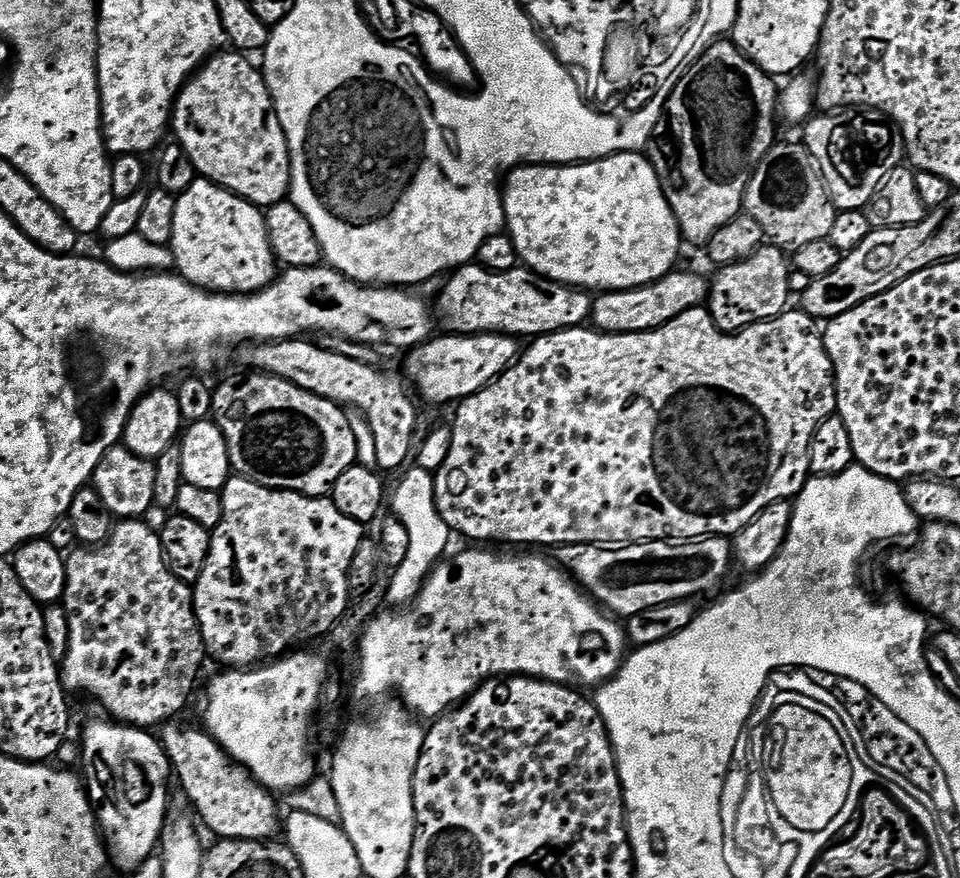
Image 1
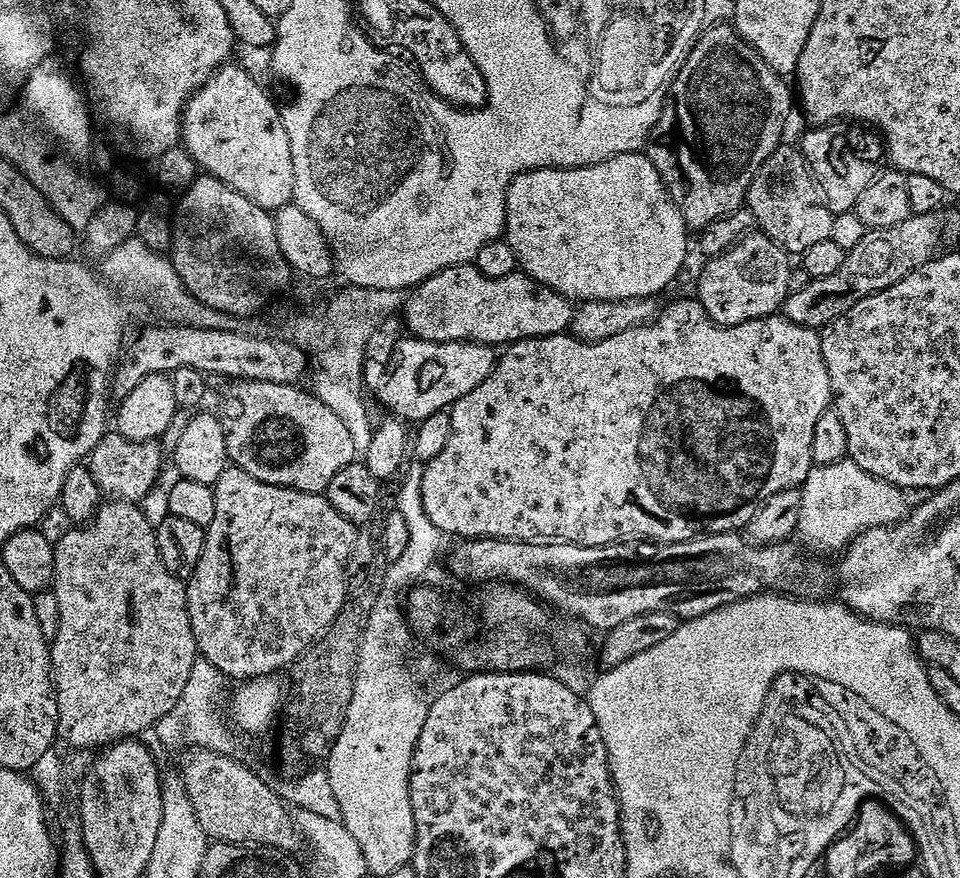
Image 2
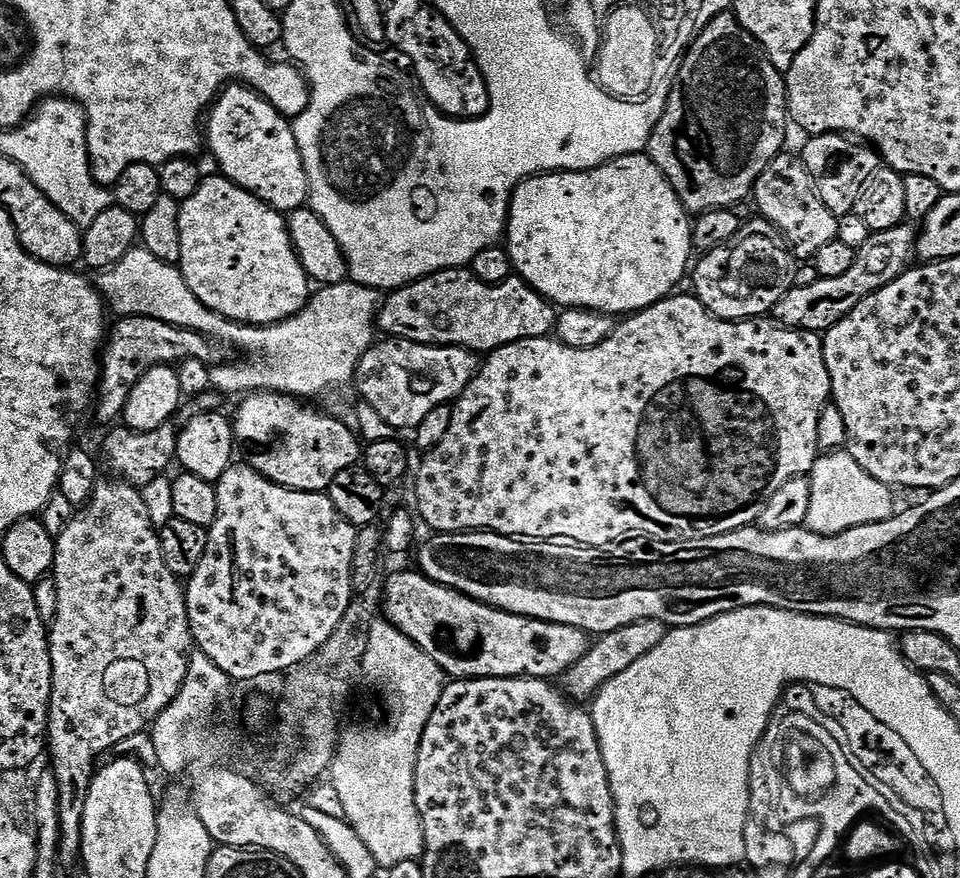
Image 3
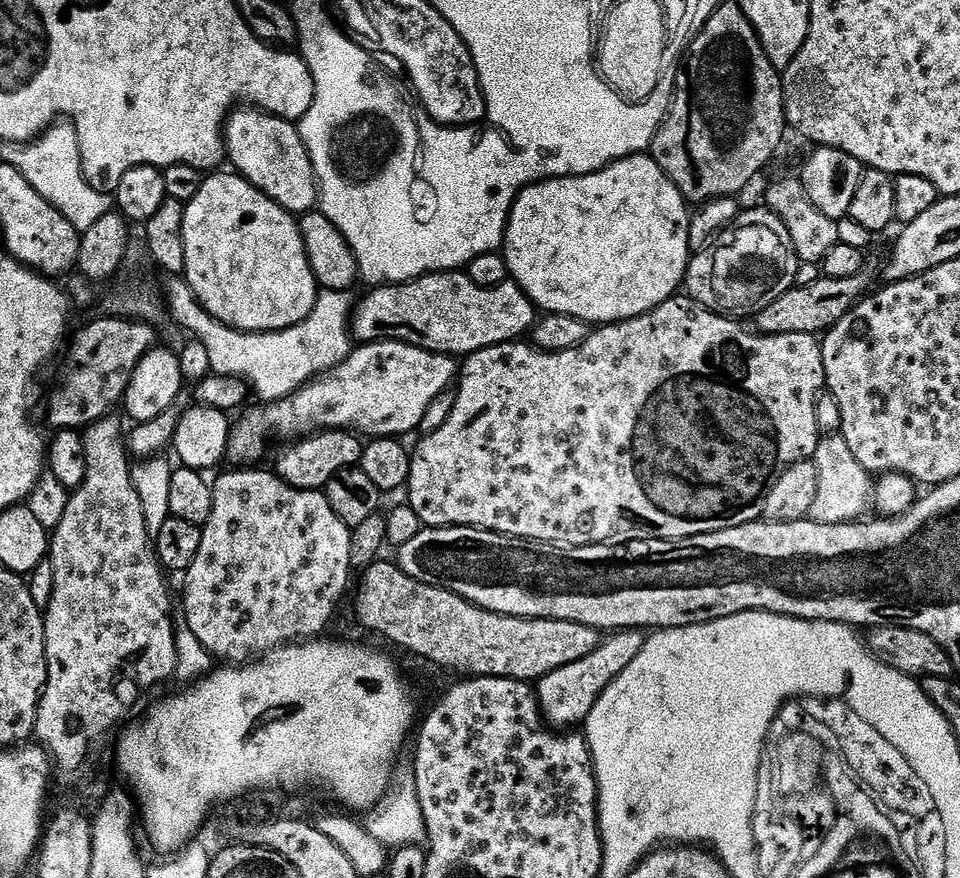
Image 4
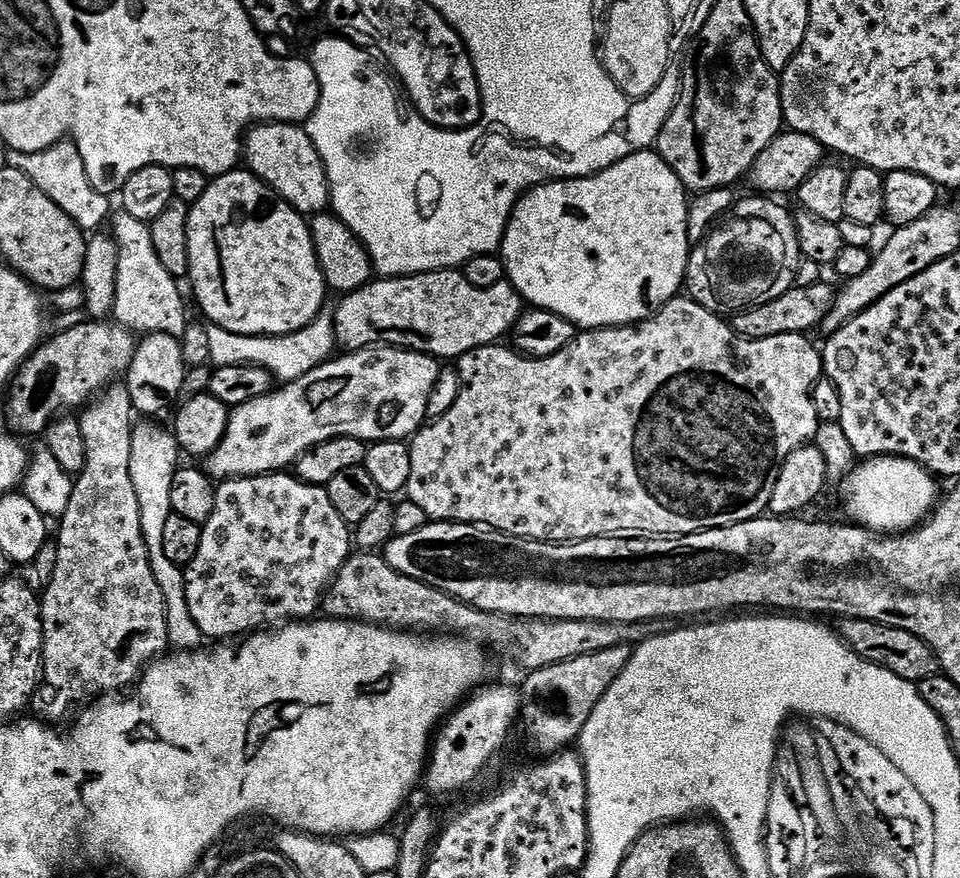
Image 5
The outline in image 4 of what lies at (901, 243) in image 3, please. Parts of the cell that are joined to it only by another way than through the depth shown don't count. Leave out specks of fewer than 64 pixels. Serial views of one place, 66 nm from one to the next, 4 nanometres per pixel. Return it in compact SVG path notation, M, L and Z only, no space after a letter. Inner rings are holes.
M863 270L852 278L824 276L811 286L792 287L786 294L782 294L782 298L774 298L770 306L755 313L755 331L765 336L777 336L778 334L816 336L827 332L869 291L867 274L868 272Z

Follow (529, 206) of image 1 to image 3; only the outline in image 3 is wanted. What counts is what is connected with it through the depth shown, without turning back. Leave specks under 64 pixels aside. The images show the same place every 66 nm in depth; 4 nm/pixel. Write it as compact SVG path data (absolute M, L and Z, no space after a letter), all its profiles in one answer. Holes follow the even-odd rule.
M622 154L618 159L612 160L608 164L597 168L592 167L588 172L549 172L539 176L531 176L528 180L521 180L516 191L512 194L511 204L508 205L506 247L512 259L515 275L519 279L525 280L534 291L542 294L561 309L589 308L599 312L631 314L654 306L659 300L666 299L679 289L676 287L679 286L683 276L685 279L690 268L690 261L694 256L692 226L693 221L690 219L688 209L680 203L678 194L674 194L670 182L664 177L662 170L658 170L654 161L646 154Z

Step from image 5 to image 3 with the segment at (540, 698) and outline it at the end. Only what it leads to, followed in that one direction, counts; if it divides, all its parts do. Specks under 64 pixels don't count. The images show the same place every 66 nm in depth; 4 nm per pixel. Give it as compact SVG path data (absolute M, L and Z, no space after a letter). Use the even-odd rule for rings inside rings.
M646 619L603 633L597 639L599 641L597 643L595 641L589 647L587 654L578 662L574 662L574 666L570 666L568 671L564 673L562 677L564 695L573 702L591 701L606 681L632 666L654 646L658 646L659 642L662 642L662 639L665 638L667 631L666 624L658 622L656 619Z

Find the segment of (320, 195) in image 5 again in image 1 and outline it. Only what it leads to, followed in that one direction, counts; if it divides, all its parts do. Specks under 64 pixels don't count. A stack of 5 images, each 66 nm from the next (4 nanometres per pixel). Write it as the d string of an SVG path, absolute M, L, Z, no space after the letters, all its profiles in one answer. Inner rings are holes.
M235 50L227 51L213 55L185 84L176 97L170 128L173 133L176 131L175 143L181 144L186 154L190 154L190 162L194 162L197 173L203 179L219 184L227 192L266 210L289 199L292 191L292 163L286 134L282 130L282 122L278 122L276 107L264 81L263 71L257 65L255 68L247 55Z

